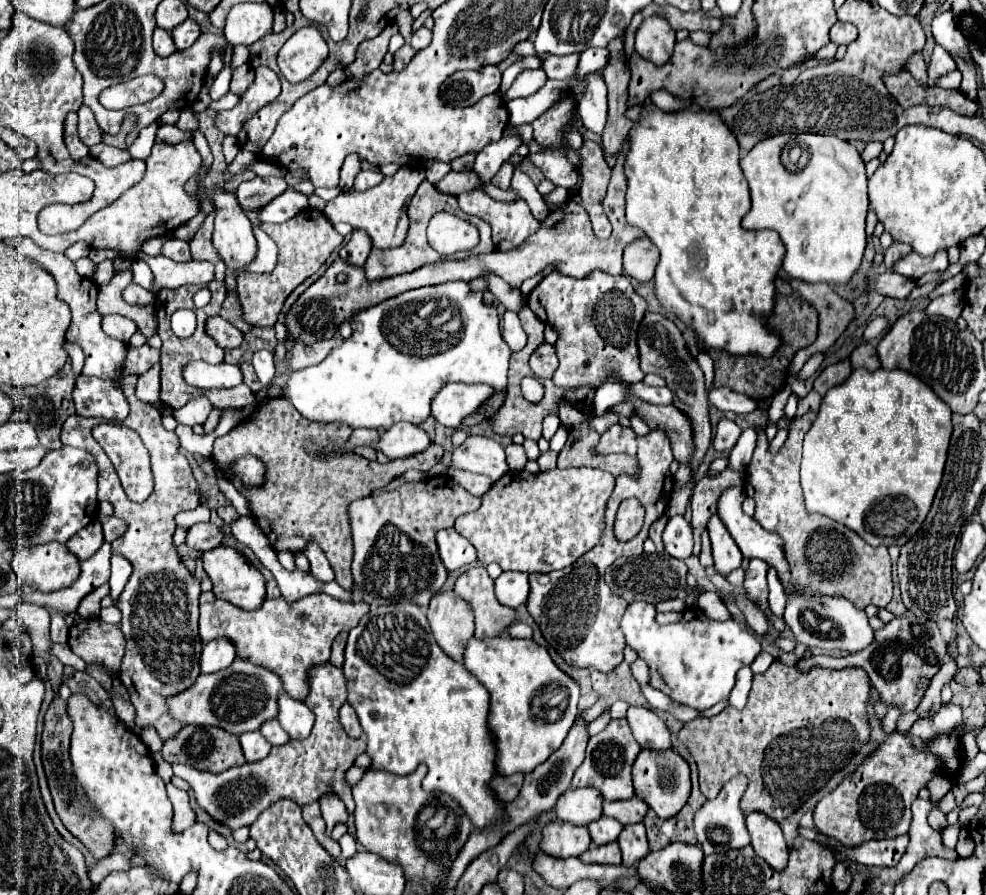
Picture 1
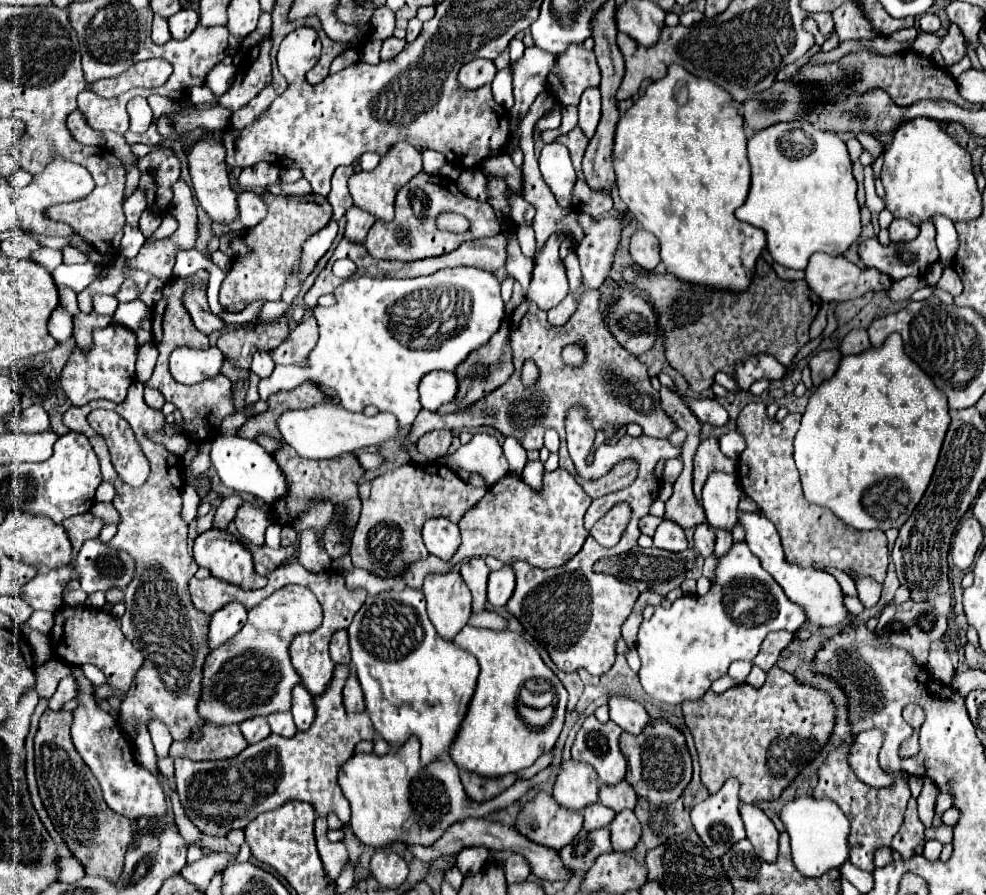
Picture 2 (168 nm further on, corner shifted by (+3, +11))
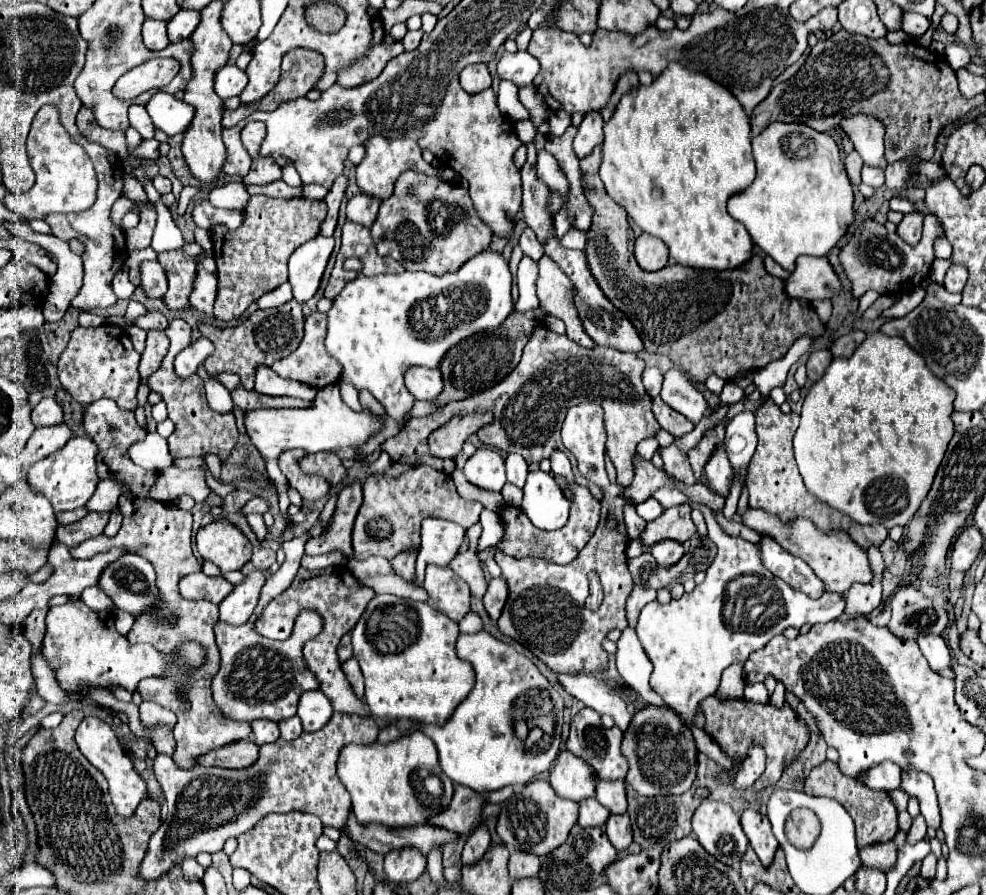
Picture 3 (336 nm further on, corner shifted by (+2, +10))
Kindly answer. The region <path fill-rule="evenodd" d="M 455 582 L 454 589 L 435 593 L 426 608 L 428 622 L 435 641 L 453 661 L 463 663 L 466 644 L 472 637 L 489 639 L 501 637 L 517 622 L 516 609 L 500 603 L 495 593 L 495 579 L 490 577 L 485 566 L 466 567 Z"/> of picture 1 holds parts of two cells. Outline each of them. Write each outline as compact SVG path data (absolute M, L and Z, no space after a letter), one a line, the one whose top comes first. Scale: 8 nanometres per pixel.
M485 566L466 567L455 582L453 595L460 597L472 610L475 639L501 637L517 622L516 609L500 603L495 593L495 579Z
M453 590L435 593L426 608L435 641L453 661L463 663L466 644L475 637L472 610Z

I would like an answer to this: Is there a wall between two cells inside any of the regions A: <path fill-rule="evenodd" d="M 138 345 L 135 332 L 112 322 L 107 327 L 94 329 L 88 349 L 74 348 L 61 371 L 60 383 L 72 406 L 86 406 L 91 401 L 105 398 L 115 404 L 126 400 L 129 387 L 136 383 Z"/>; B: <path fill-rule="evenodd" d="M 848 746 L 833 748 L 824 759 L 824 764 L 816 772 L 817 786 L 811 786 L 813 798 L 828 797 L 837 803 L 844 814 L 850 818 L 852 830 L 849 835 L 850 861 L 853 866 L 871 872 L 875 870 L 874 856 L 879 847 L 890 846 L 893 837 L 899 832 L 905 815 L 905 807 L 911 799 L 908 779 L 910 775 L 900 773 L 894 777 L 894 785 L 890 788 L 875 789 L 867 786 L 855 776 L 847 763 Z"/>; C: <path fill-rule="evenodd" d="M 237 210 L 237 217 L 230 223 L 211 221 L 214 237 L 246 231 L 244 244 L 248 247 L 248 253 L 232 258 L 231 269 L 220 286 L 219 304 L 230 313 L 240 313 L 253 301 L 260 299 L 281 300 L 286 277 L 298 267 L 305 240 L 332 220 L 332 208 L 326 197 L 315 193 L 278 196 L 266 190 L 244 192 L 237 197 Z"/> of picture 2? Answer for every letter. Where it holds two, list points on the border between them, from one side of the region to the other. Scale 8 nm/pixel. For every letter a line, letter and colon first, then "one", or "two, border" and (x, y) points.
A: one
B: one
C: two, border (262, 192), (261, 198), (265, 204), (265, 214), (246, 231)

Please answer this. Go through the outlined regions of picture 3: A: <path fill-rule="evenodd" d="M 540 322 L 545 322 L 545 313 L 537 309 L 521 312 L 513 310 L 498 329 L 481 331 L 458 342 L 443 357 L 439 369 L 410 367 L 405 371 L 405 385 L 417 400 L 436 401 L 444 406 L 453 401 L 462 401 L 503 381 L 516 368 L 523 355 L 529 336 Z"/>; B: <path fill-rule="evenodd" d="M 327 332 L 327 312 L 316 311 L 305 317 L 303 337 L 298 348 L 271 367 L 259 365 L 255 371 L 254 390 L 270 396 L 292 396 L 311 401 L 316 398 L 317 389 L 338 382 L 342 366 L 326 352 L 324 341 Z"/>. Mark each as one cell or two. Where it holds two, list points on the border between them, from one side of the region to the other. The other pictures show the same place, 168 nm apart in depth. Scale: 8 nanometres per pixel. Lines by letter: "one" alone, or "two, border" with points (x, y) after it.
A: two, border (439, 369), (443, 380), (443, 388), (435, 400)
B: two, border (270, 368), (283, 378), (306, 382), (316, 389)

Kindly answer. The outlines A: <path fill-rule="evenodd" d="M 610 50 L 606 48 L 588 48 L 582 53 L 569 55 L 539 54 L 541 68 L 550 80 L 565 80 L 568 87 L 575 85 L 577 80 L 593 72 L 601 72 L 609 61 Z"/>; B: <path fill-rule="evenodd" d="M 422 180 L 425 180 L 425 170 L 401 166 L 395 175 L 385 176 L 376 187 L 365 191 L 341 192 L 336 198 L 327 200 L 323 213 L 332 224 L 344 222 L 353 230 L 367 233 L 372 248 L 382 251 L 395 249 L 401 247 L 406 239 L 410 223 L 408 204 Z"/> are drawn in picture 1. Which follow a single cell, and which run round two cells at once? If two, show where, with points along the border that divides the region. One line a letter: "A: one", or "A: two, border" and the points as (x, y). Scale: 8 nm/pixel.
A: two, border (580, 54), (575, 69), (575, 77), (577, 79)
B: one

